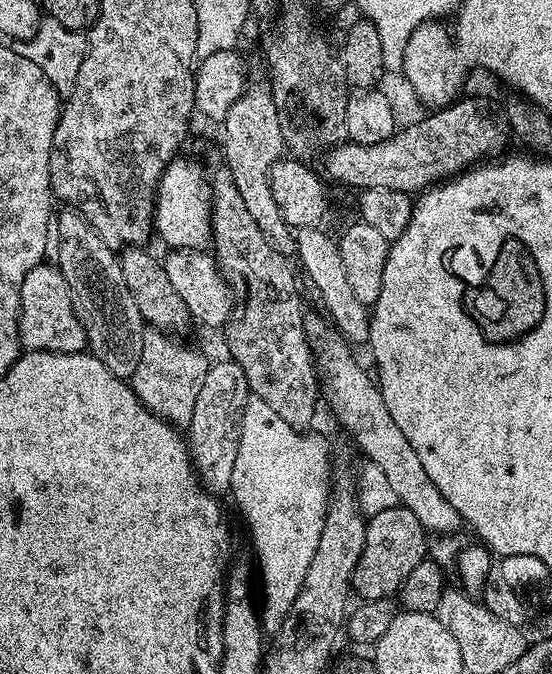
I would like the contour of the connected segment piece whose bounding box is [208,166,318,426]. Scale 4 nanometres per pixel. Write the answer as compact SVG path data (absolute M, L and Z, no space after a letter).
M227 167L211 173L208 185L212 199L210 248L233 298L232 317L226 325L228 344L236 348L234 356L246 374L251 395L266 402L286 422L305 426L316 412L318 377L304 328L306 311L300 305L297 269L294 264L292 269L291 259L262 234Z

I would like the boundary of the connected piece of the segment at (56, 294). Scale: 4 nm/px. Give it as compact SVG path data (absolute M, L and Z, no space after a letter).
M41 262L33 266L30 274L26 274L20 295L18 330L21 349L29 352L70 354L87 349L86 330L76 316L70 290L66 286L66 278L60 273L55 263Z

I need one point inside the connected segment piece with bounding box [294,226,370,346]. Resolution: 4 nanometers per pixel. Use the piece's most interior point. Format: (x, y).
(320, 256)

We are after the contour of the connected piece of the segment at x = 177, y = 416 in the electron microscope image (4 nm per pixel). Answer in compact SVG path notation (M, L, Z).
M145 331L142 338L142 358L138 358L138 370L130 377L136 396L146 410L162 418L177 430L187 429L190 418L194 418L194 402L210 367L207 360L196 348L183 344L180 338L167 332Z

